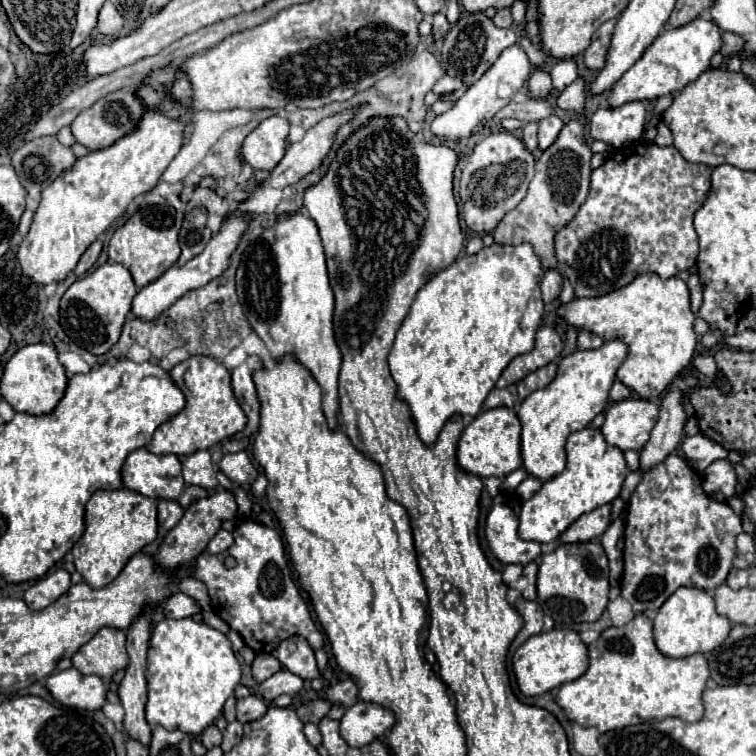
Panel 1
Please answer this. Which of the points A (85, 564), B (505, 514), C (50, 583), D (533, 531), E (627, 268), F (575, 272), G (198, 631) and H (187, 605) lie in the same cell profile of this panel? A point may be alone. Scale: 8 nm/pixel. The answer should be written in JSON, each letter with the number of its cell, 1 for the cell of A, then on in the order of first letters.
{"A":1,"B":2,"C":3,"D":4,"E":5,"F":5,"G":6,"H":7}

